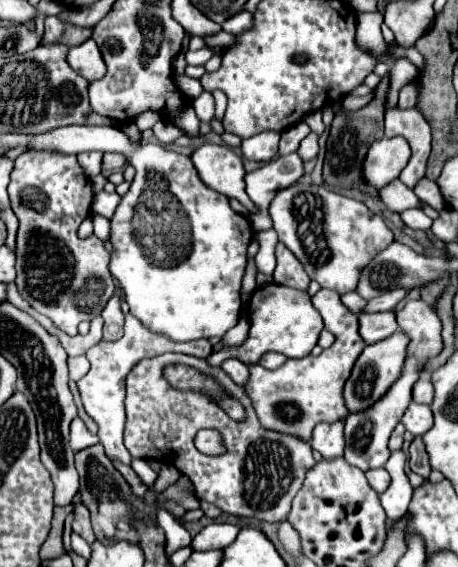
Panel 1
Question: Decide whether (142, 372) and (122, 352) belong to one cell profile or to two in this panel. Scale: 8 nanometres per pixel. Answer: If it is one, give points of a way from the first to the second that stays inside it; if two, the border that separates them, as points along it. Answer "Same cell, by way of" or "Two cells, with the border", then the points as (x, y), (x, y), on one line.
Two cells, with the border (124, 424), (126, 421), (124, 406), (126, 378), (129, 371), (139, 361), (168, 352), (194, 356)

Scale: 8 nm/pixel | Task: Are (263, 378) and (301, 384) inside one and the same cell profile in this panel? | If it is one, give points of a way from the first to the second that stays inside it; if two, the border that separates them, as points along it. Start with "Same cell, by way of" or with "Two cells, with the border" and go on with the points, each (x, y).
Same cell, by way of (282, 378)

